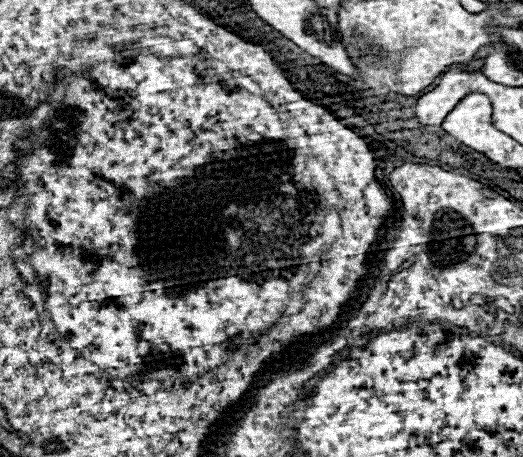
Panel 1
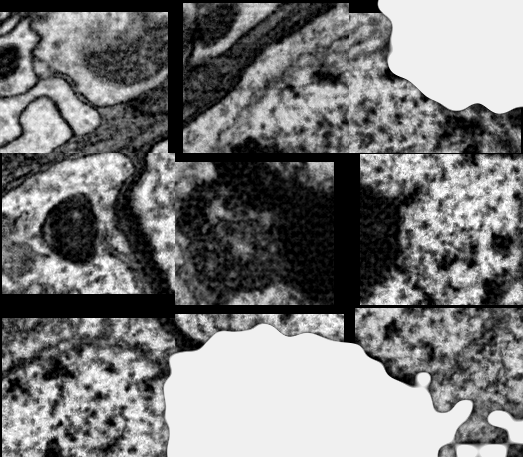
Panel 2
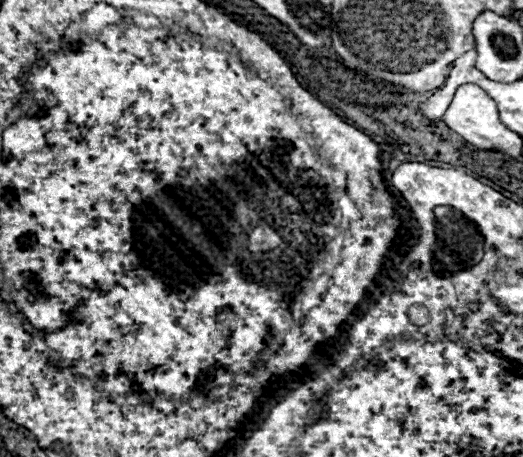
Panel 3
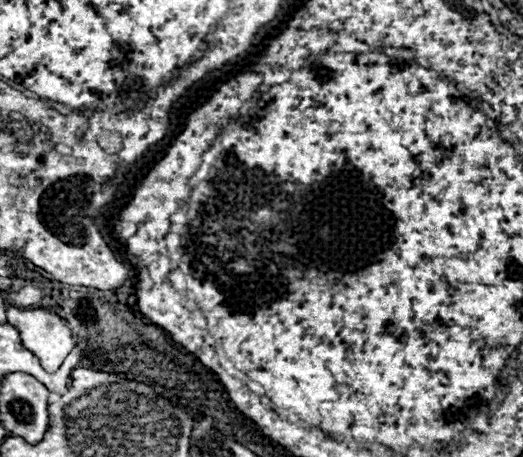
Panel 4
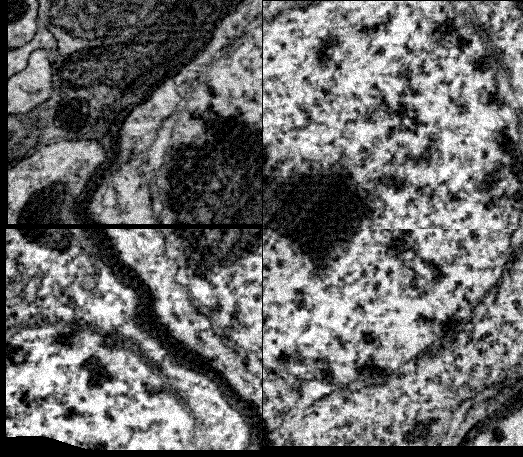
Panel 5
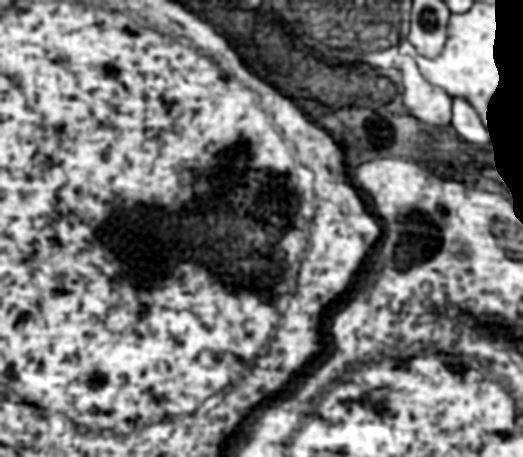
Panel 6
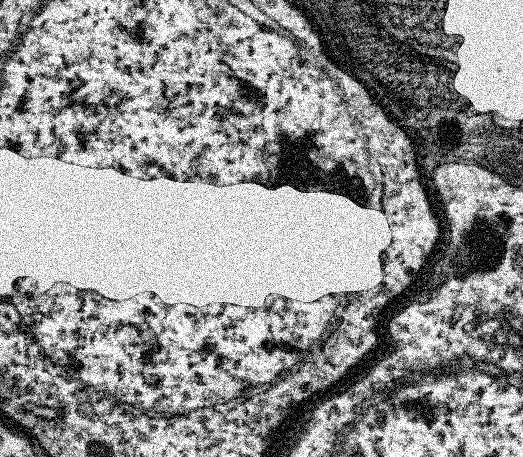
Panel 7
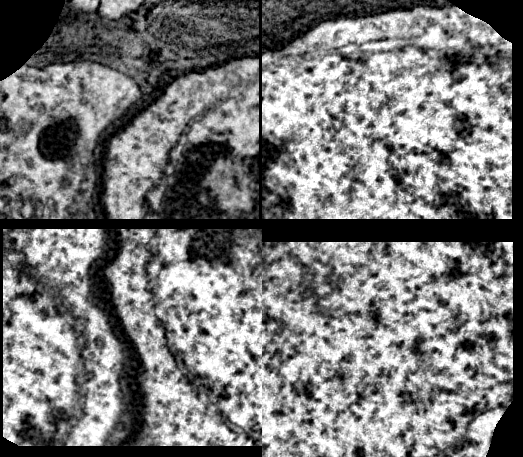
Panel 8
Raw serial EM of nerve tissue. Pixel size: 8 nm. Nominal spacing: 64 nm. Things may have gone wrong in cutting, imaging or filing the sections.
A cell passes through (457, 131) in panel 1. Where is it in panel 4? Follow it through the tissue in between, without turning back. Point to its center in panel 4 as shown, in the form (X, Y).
(44, 333)

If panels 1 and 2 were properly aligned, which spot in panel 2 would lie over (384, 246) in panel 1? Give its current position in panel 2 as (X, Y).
(140, 235)

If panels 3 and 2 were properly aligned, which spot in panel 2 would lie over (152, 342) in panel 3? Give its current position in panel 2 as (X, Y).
(376, 345)

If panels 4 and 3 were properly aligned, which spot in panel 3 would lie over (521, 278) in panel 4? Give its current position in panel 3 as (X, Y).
(1, 185)

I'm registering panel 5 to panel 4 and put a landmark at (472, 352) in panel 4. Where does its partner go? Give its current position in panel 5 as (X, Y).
(452, 93)

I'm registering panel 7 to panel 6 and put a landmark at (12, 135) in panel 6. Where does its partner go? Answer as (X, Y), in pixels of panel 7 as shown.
(84, 101)

